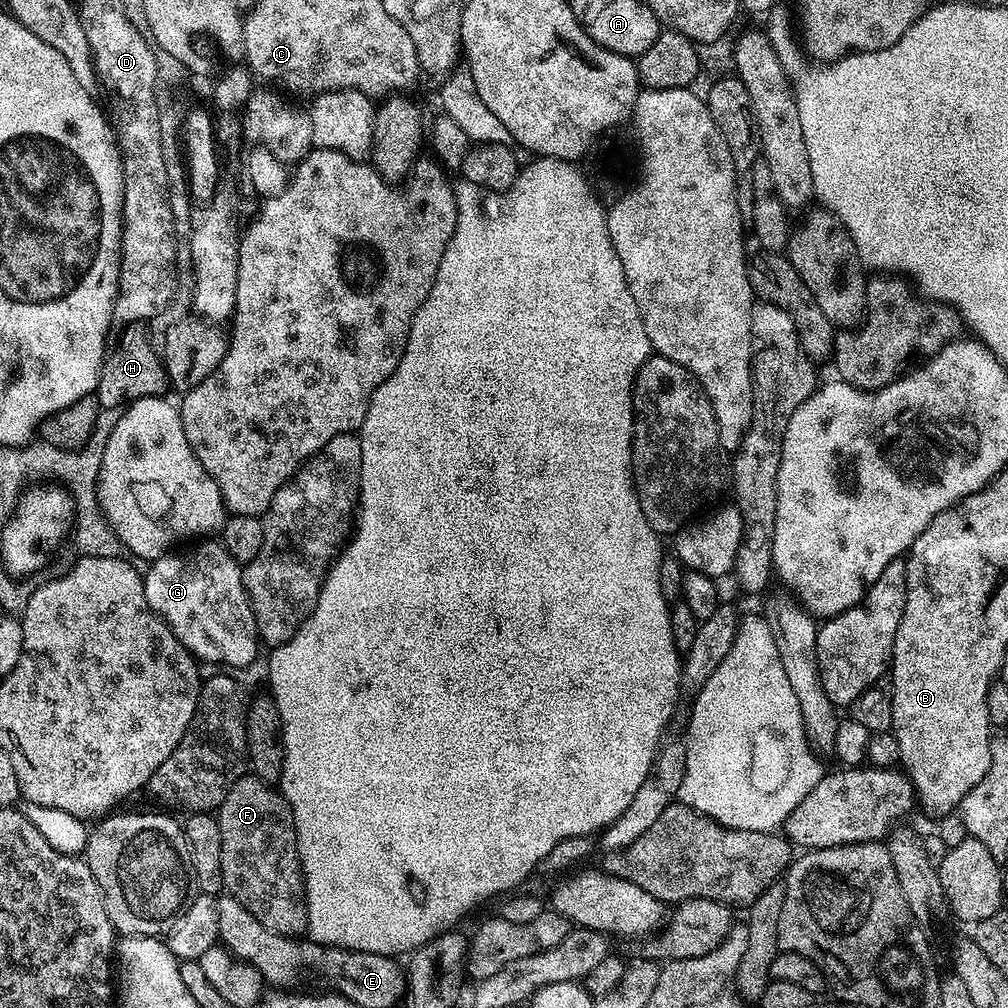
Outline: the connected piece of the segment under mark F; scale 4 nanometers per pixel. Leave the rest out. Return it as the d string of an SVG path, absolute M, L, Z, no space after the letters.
M245 774L235 780L218 809L221 830L221 882L223 891L242 904L274 934L300 938L308 931L308 903L304 893L304 871L296 849L296 831L292 811L275 787L263 784L258 777Z

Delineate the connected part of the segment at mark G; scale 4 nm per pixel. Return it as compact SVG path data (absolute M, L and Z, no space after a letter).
M200 542L197 548L192 548L189 552L184 552L181 556L172 556L176 554L165 554L158 560L153 560L147 565L148 572L143 573L144 589L146 590L146 602L150 602L150 606L155 612L168 623L172 633L180 639L182 646L186 646L188 651L196 657L197 661L205 662L209 660L212 664L225 664L225 669L236 670L232 668L244 668L247 664L252 664L256 660L256 644L258 645L258 633L256 631L256 619L254 618L254 610L250 606L250 598L246 594L246 586L244 585L244 574L242 566L232 557L230 550L226 550L223 543L204 544L208 542Z

